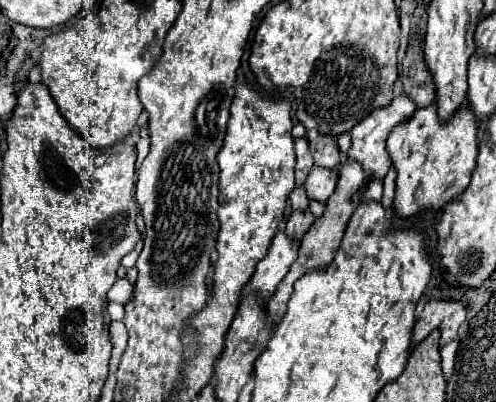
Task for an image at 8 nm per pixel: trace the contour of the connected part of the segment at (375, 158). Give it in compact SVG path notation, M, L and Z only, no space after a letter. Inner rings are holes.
M399 91L399 95L385 107L379 107L379 109L373 109L359 125L355 125L355 129L351 129L351 139L353 139L353 145L351 149L347 151L347 155L353 159L353 161L359 161L363 165L363 169L367 169L367 175L369 179L375 179L375 177L385 177L389 167L391 167L391 157L387 153L387 135L389 131L399 123L403 121L403 117L409 117L413 111L417 109L415 101L405 93L405 91Z

